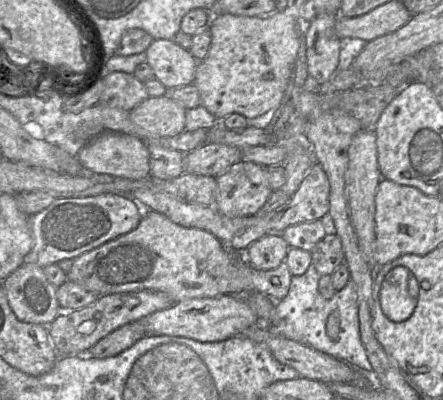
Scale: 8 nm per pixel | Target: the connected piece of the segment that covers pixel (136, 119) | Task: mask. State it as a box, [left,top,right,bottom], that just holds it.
[129,94,186,139]

